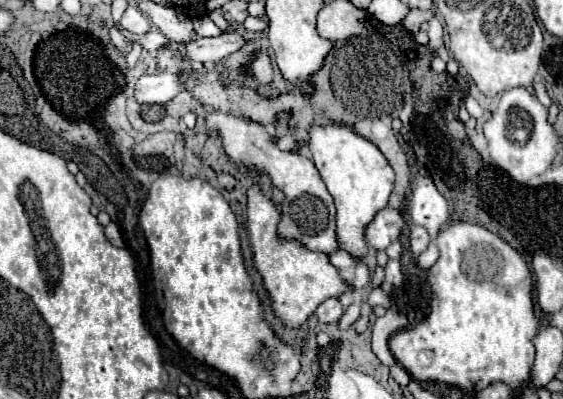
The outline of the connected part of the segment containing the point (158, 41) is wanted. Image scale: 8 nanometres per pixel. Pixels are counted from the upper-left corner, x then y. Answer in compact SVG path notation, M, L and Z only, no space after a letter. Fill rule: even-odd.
M151 29L147 35L129 35L127 37L131 41L139 41L143 45L143 49L147 49L149 53L157 53L159 49L163 49L163 45L177 45L175 41L167 41L167 37L163 37L163 33L159 33L159 29Z

